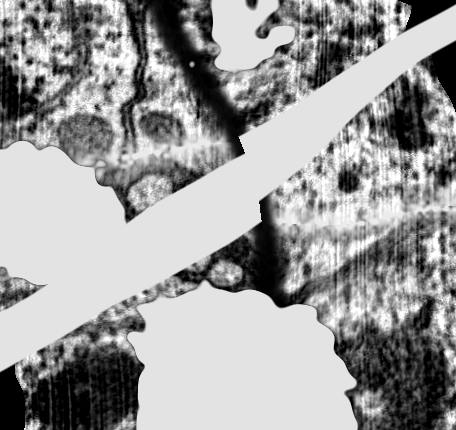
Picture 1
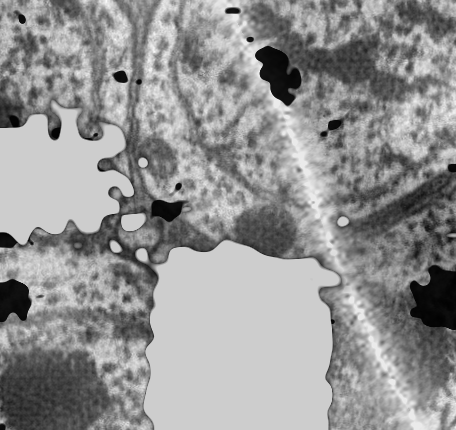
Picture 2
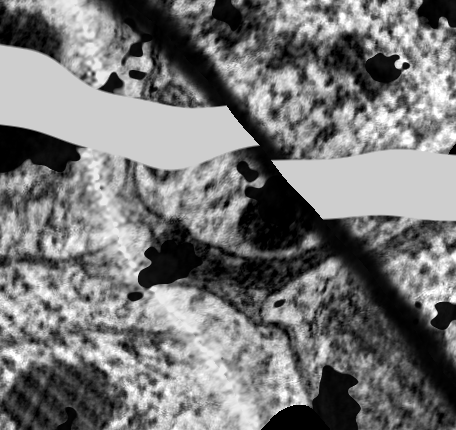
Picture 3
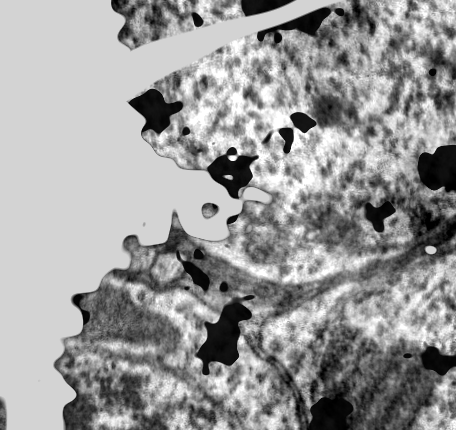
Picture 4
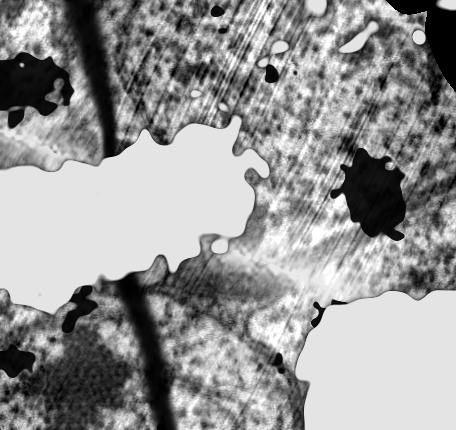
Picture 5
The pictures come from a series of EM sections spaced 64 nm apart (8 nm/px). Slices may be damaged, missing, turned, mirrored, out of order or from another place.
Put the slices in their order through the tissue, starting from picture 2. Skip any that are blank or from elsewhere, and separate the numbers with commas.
2, 3, 1, 5, 4

